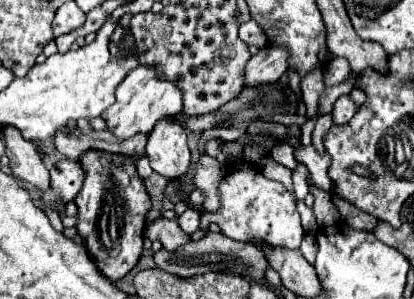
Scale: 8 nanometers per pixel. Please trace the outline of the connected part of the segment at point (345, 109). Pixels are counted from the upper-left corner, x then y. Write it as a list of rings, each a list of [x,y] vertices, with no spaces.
[[[340,96],[334,104],[334,110],[332,110],[332,118],[336,124],[346,124],[350,122],[350,118],[356,114],[358,110],[358,104],[352,102],[350,96]]]

